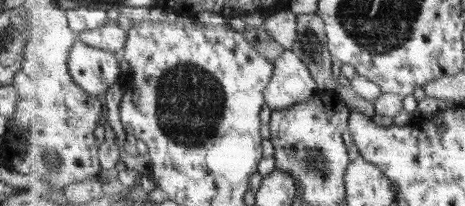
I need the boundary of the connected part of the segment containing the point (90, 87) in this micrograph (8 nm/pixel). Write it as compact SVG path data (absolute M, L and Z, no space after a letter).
M78 38L69 56L69 72L73 80L91 95L103 96L108 88L122 83L120 62L110 51L86 45Z

